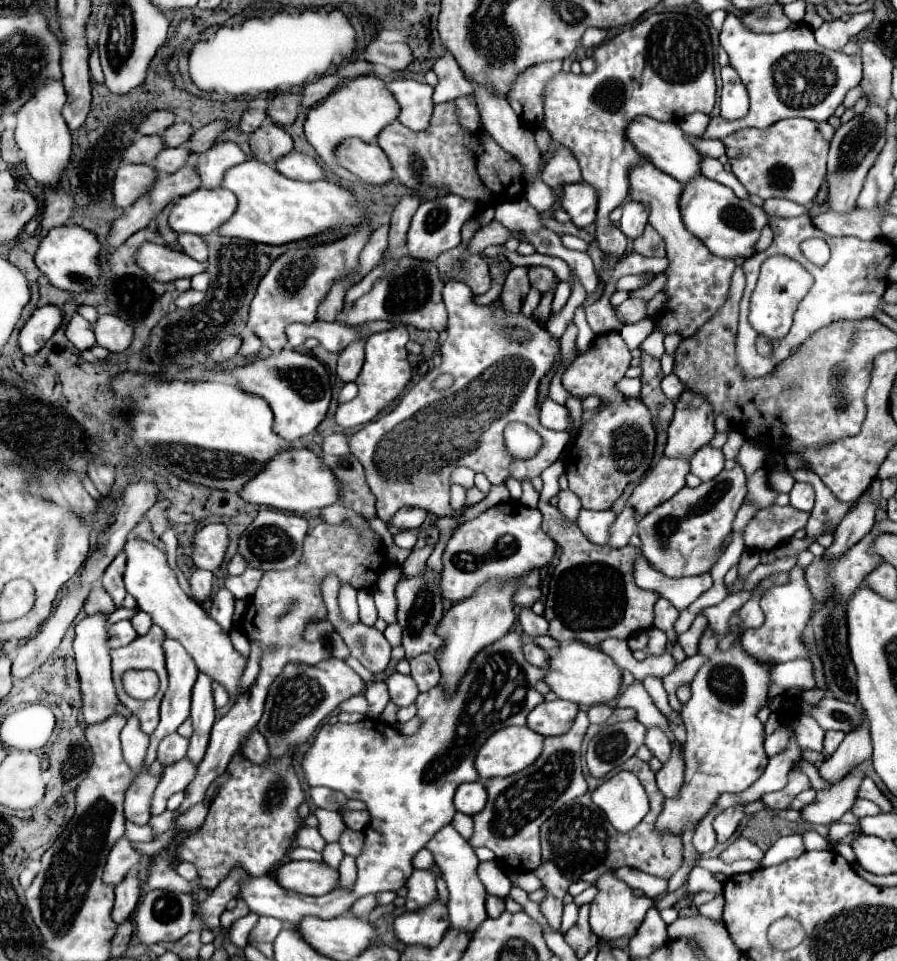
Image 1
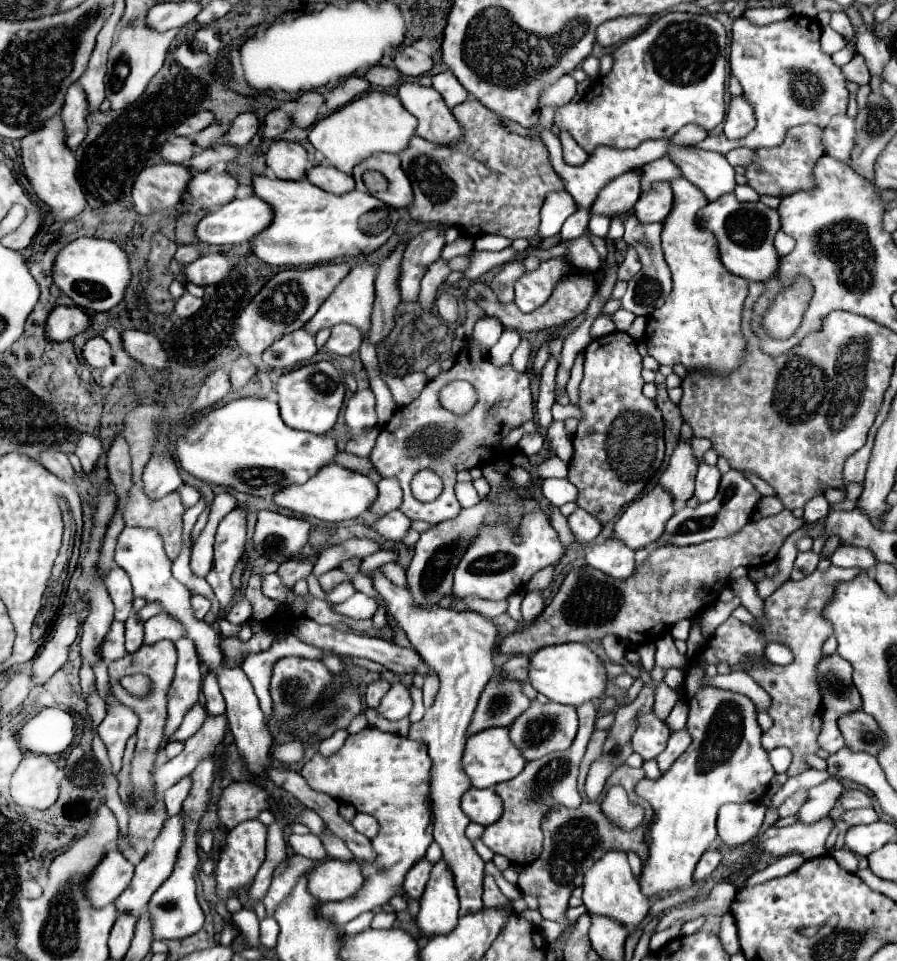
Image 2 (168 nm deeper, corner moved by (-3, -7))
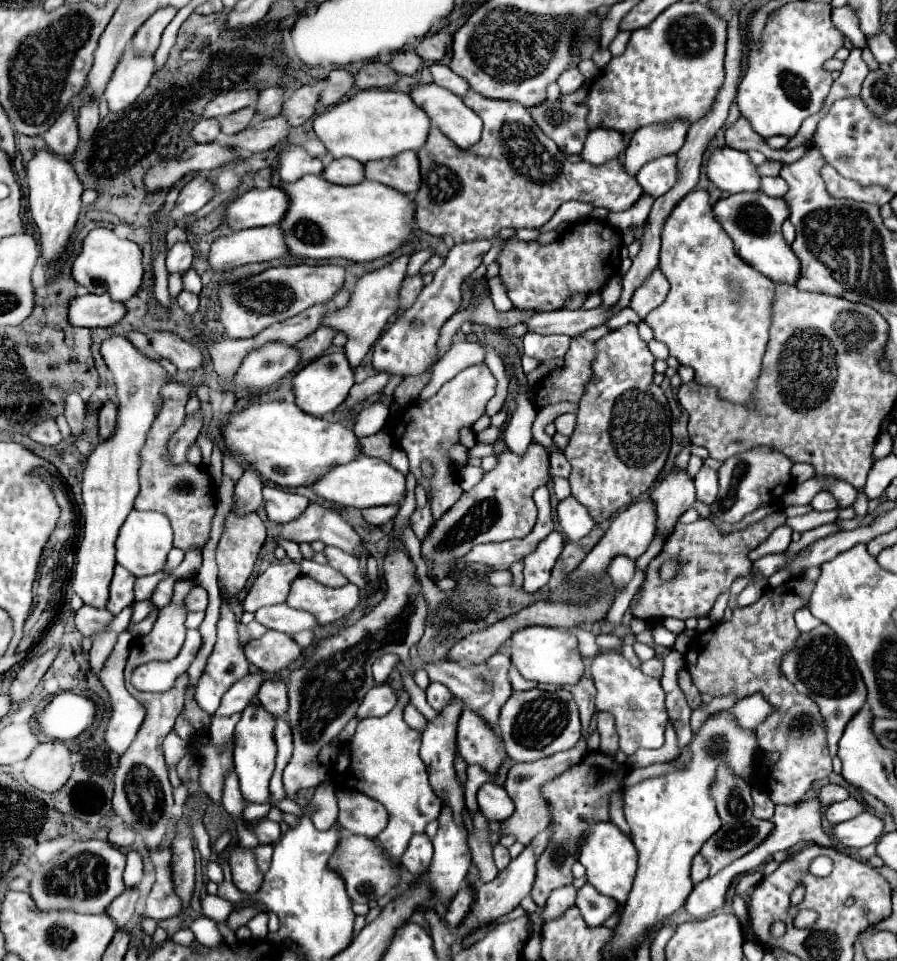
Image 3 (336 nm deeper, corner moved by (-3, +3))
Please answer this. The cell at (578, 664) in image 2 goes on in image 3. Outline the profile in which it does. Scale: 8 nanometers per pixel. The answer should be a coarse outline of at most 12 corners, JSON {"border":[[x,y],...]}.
{"border":[[560,628],[512,634],[510,660],[526,680],[578,682],[576,638]]}

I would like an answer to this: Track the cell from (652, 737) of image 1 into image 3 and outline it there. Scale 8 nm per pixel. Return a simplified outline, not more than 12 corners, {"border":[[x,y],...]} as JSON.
{"border":[[620,650],[592,658],[596,708],[614,716],[620,750],[664,744],[660,680]]}

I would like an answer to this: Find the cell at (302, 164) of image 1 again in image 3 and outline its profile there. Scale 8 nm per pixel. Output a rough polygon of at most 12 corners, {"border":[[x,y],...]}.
{"border":[[340,158],[322,176],[334,184],[364,180],[364,164]]}

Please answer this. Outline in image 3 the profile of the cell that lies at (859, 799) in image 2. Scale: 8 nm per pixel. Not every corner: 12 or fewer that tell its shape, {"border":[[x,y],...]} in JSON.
{"border":[[824,784],[818,790],[822,806],[848,798],[848,790],[838,784]]}

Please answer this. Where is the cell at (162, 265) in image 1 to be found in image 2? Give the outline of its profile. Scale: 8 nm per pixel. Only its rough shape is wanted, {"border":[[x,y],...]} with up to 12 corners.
{"border":[[250,244],[204,254],[182,266],[186,282],[216,284],[236,260],[250,254]]}

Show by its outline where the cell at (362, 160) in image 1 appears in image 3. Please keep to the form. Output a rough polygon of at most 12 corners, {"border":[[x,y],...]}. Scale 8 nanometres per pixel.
{"border":[[404,152],[388,162],[368,162],[366,178],[414,194],[420,160]]}

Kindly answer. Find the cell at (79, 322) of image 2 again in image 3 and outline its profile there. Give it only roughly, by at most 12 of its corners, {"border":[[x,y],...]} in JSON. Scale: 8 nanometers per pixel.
{"border":[[108,294],[78,296],[68,318],[74,326],[108,328],[126,314]]}

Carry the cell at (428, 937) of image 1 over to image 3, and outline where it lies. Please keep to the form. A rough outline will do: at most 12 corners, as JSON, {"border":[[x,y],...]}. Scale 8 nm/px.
{"border":[[442,804],[428,868],[436,896],[450,900],[472,864],[468,828]]}

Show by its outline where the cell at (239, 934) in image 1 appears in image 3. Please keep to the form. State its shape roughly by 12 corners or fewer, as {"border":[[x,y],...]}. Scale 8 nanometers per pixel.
{"border":[[257,846],[254,849],[256,863],[262,872],[271,864],[273,846]]}

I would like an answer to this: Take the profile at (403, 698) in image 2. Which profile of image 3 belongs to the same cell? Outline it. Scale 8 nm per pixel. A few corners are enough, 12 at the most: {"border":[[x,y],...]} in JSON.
{"border":[[374,686],[356,710],[356,718],[386,716],[396,704],[396,692]]}

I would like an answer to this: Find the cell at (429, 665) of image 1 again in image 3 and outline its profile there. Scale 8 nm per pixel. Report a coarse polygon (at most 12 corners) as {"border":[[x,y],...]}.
{"border":[[430,684],[428,704],[440,712],[454,696],[444,684]]}

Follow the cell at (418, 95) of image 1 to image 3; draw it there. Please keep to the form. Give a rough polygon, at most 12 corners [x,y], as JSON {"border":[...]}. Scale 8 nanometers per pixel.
{"border":[[436,84],[410,96],[456,146],[480,140],[482,120]]}

